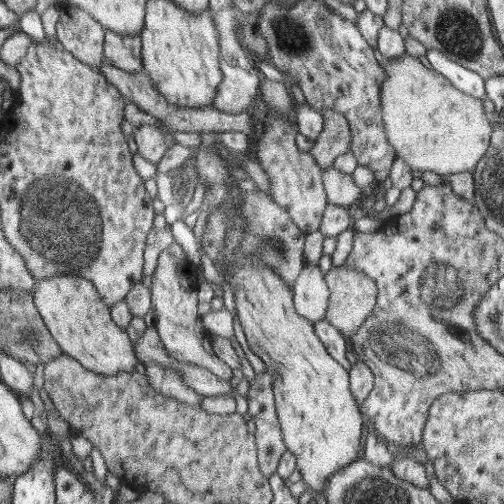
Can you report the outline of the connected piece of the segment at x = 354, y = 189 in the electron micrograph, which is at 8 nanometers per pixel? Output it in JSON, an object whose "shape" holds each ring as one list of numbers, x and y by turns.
{"shape":[[333,166,322,170,322,180,324,180,326,193,332,204,348,208,362,194,362,187,354,183,351,174,340,172]]}

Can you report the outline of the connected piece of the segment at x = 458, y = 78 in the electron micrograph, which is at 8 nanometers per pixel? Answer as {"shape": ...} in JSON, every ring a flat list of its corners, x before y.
{"shape":[[436,50,428,51,427,58,432,68,442,73,442,76,451,81,457,89,480,100,487,97,484,80,477,72,466,68,465,65,458,64,457,61,450,61,444,53]]}

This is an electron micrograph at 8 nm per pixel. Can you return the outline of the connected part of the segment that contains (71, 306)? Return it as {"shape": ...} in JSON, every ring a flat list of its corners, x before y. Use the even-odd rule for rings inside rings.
{"shape":[[54,276,50,280,40,280,38,289,32,298,50,334,61,350,68,356,80,361,86,369,108,376,116,375,122,370,124,372,135,370,134,366,138,364,138,356,134,354,133,343,130,341,126,330,113,319,109,305,102,300,93,281,80,276]]}

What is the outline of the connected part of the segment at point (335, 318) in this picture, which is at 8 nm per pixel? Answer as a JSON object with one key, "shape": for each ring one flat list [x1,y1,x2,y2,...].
{"shape":[[334,266,325,273,325,281,332,293,325,320,338,328,346,337,351,338,377,306,377,283,366,273,349,269,346,266]]}

